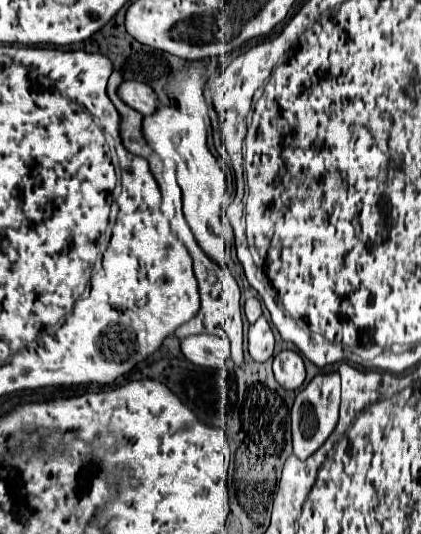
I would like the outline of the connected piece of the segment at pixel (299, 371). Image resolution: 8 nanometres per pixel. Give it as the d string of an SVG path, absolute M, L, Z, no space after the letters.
M283 350L273 358L273 372L277 382L287 390L297 390L307 376L303 358L293 350Z

